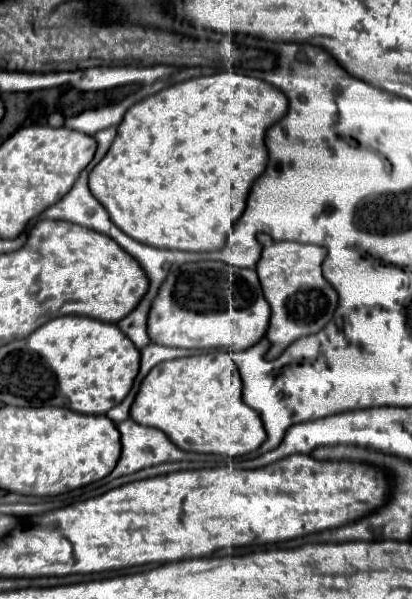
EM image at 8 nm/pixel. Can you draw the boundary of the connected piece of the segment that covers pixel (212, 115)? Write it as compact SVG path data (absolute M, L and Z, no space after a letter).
M234 69L219 71L220 74L212 74L212 76L200 76L200 78L192 78L192 80L186 80L186 82L180 82L180 84L174 84L170 88L164 88L162 92L154 94L154 96L148 96L144 100L140 100L138 104L134 104L124 120L120 122L118 126L118 134L116 134L116 140L112 142L110 150L106 152L106 156L94 166L94 170L90 172L90 192L98 198L98 202L108 210L112 222L122 230L126 232L128 236L132 236L134 240L138 242L144 242L148 246L156 246L156 248L168 248L168 250L188 250L188 252L214 252L214 250L220 250L226 246L226 240L228 240L228 234L230 234L230 228L232 224L240 218L240 214L244 212L244 206L246 206L246 196L248 196L248 190L252 186L252 182L264 172L266 168L266 162L268 162L268 152L266 152L266 146L264 146L264 134L266 130L276 124L288 110L288 100L286 96L262 82L262 80L256 80L251 76L246 76L240 73L236 73Z

